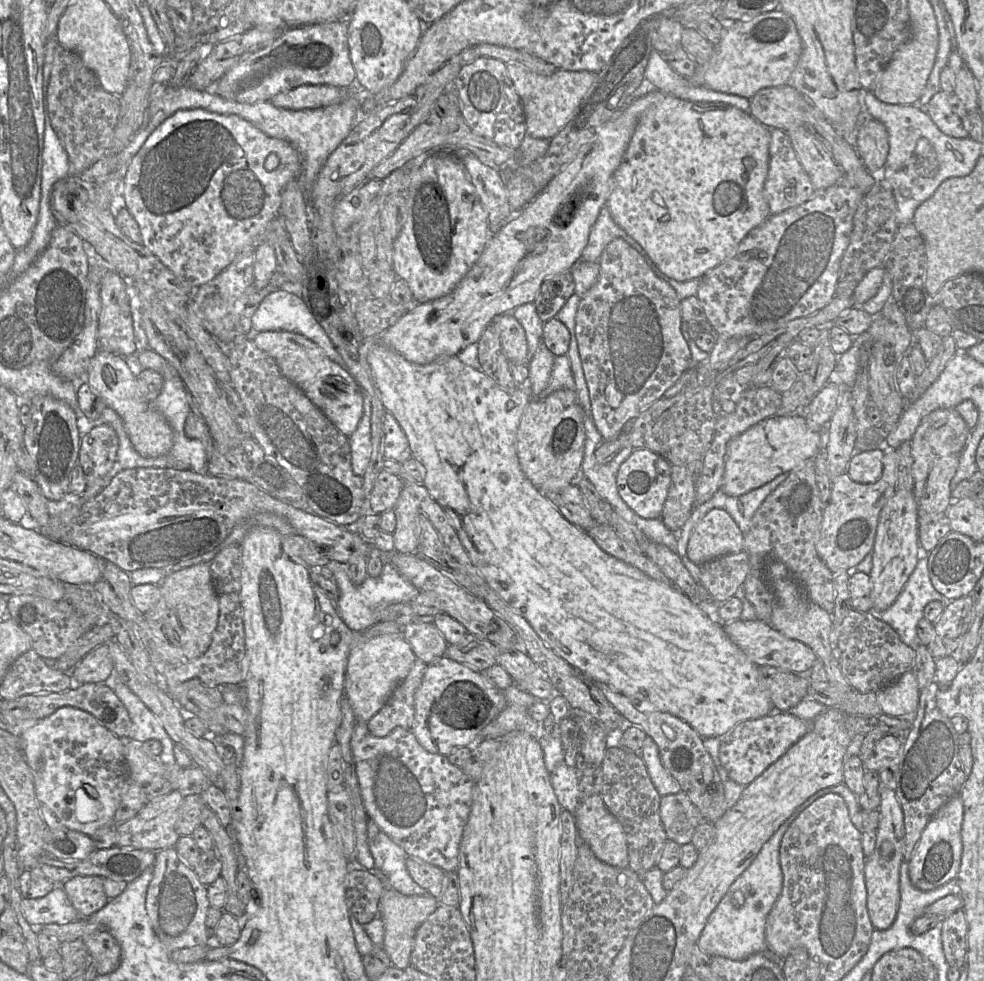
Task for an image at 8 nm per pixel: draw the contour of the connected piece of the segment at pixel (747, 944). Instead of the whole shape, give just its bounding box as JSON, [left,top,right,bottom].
[697,783,865,960]

